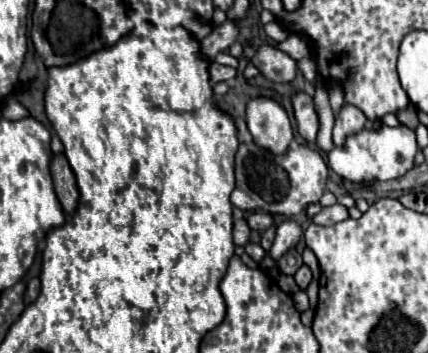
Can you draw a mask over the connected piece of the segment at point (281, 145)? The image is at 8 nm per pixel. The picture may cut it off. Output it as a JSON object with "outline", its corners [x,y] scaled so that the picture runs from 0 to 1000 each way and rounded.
{"outline":[[[629,275],[577,292],[577,360],[596,405],[633,433],[666,433],[685,399],[685,354],[671,314]]]}

